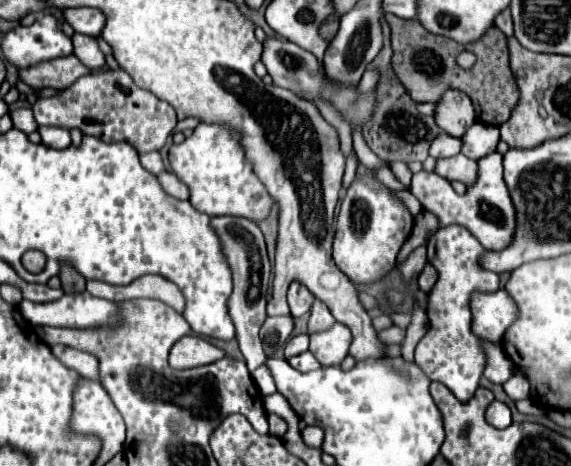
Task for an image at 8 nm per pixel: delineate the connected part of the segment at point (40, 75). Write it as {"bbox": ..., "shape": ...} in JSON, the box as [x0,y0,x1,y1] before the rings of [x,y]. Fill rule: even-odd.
{"bbox":[18,56,90,90],"shape":[[[76,56],[54,58],[52,62],[42,62],[40,66],[32,66],[28,70],[18,70],[20,80],[34,90],[40,90],[46,86],[64,90],[84,74],[90,74],[90,70]]]}

